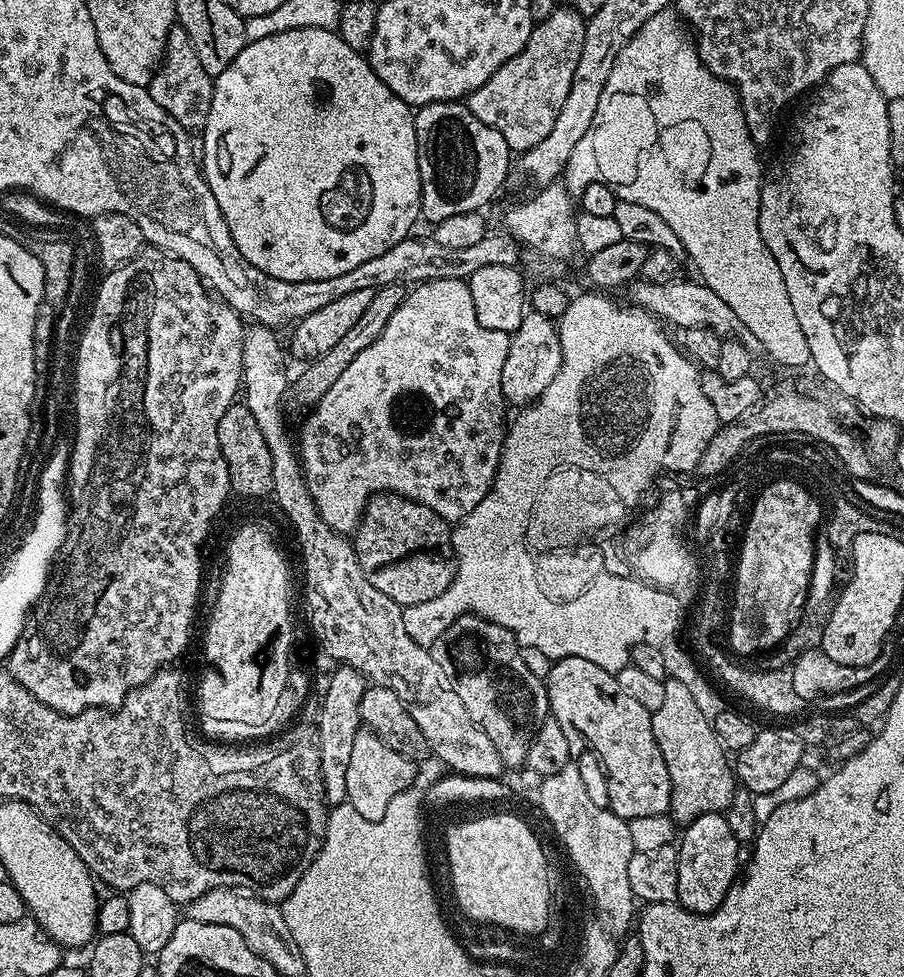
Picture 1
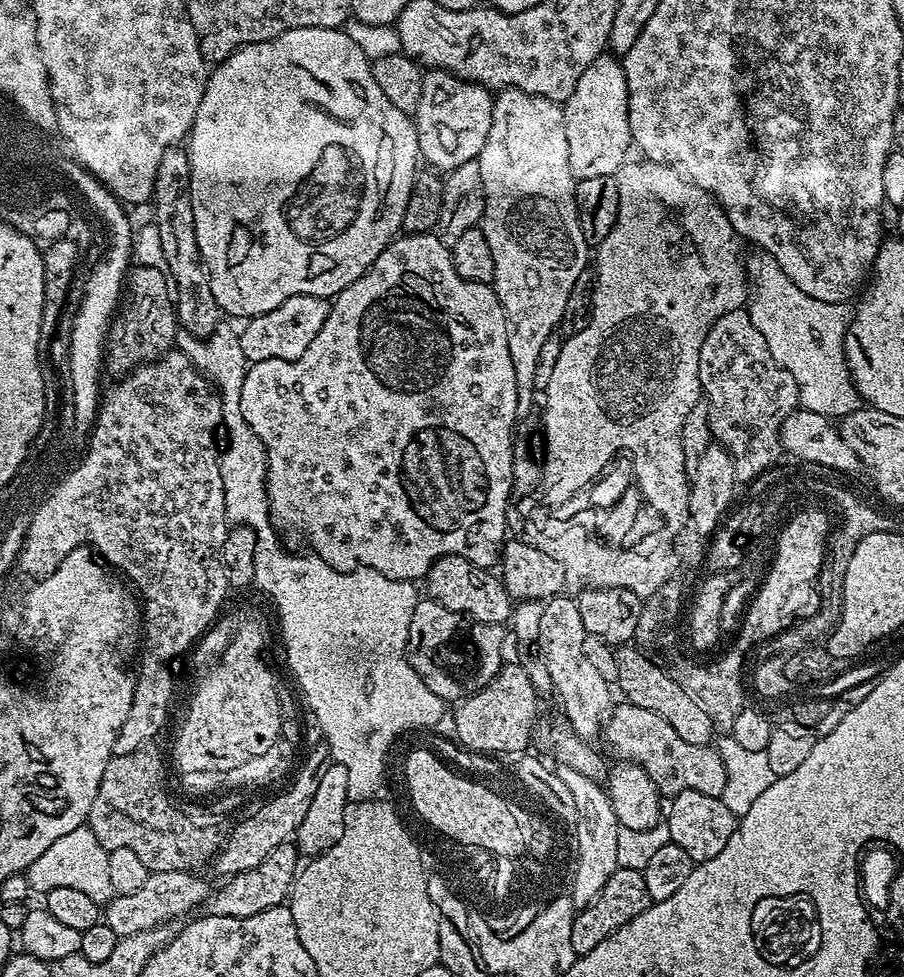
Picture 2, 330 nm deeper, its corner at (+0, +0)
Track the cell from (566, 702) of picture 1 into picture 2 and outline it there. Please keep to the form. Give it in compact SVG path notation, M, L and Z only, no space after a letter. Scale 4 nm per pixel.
M620 702L609 716L607 713L602 736L603 732L604 740L612 747L613 754L624 760L620 762L640 768L661 797L671 798L682 790L698 790L698 794L722 796L726 783L726 768L715 747L707 744L694 746L694 742L684 741L670 727L670 722L666 722L666 718L658 718L658 714L642 710L642 706Z

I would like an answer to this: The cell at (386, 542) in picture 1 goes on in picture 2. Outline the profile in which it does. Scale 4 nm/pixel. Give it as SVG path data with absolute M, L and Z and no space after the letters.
M439 556L428 572L426 583L427 599L436 601L444 608L460 612L483 624L507 625L514 601L508 596L500 576L495 571L480 568L461 556Z

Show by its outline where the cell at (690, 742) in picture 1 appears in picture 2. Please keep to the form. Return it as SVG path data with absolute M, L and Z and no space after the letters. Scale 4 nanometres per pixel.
M631 643L621 644L615 649L616 661L618 662L618 678L615 683L624 691L623 699L634 706L642 706L642 710L650 710L658 714L658 718L666 718L670 722L670 727L679 734L686 742L694 742L694 746L703 744L711 745L714 740L714 731L710 716L702 710L702 706L695 700L682 686L678 686L668 674L664 672L663 667L647 651L640 651Z

